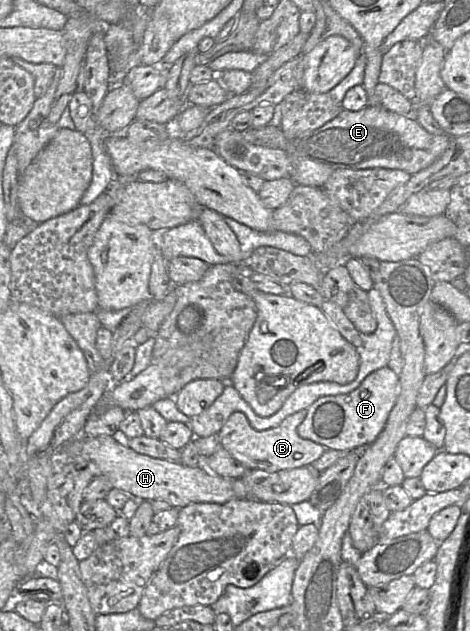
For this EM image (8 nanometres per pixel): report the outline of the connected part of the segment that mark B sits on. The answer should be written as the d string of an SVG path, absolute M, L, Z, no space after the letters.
M300 410L286 417L276 427L257 430L244 413L234 412L218 432L220 447L249 469L275 472L310 466L327 448L298 434L298 426L304 421L306 414L306 410Z

